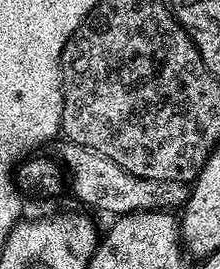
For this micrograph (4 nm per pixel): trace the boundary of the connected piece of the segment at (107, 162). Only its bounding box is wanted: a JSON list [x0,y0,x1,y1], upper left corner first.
[55,141,190,217]

